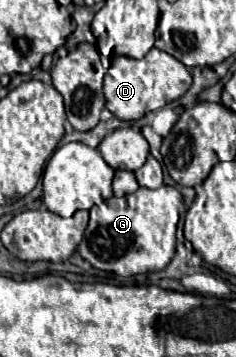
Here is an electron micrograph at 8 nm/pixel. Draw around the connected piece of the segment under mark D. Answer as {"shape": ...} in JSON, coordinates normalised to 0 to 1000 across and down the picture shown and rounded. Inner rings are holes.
{"shape":[[[640,137],[606,165],[483,157],[436,224],[445,297],[513,339],[572,339],[631,311],[682,305],[758,277],[809,244],[809,204],[792,188],[682,137]]]}

